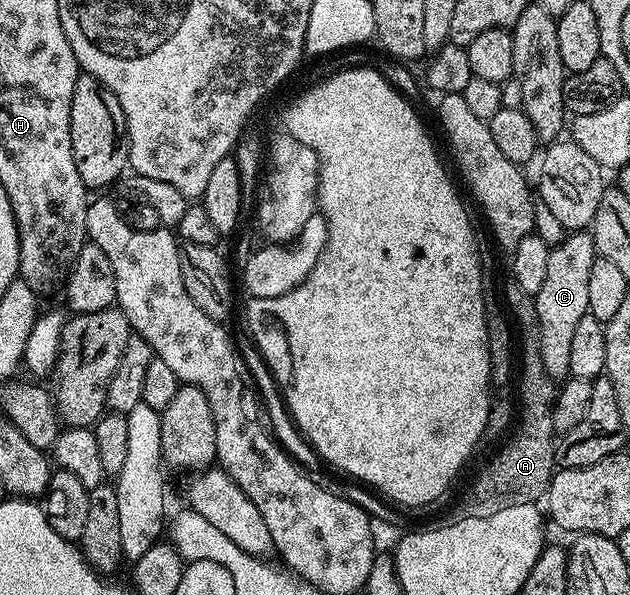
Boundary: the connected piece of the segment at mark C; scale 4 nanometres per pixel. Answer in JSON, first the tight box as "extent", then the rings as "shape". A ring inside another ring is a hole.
{"extent":[535,229,598,381],"shape":[[[582,229],[566,234],[565,239],[550,250],[547,257],[547,273],[539,293],[535,297],[539,317],[539,345],[543,357],[543,369],[555,381],[570,378],[571,341],[579,320],[589,314],[587,284],[591,278],[591,265],[598,258],[593,236]]]}

